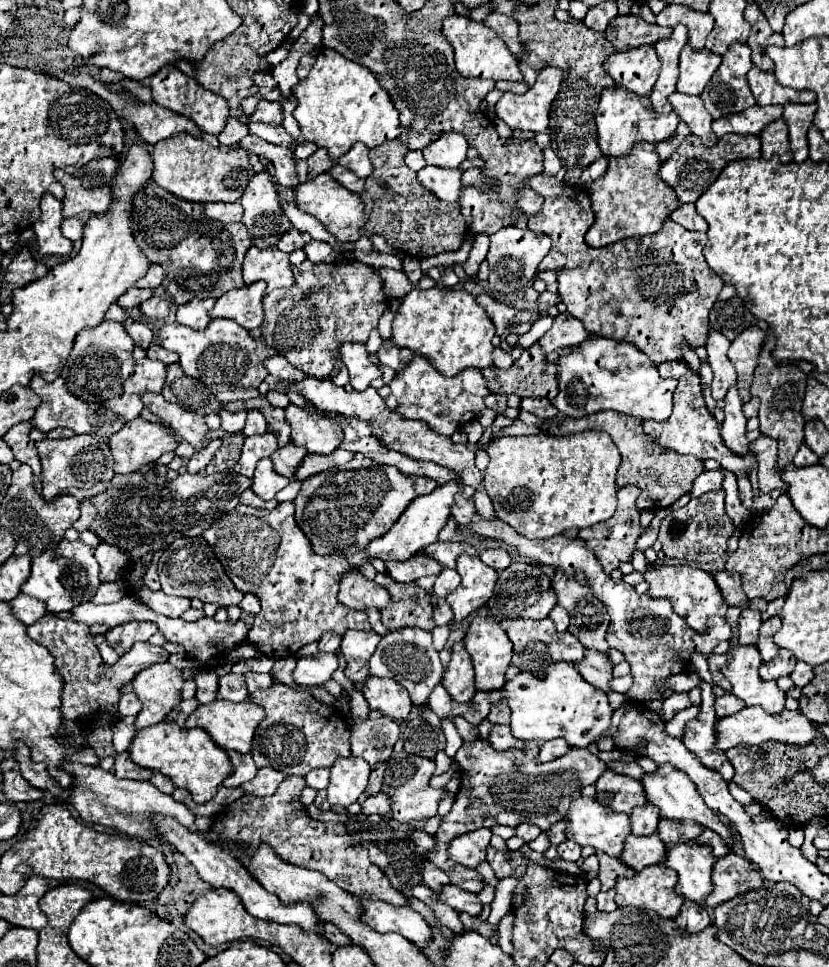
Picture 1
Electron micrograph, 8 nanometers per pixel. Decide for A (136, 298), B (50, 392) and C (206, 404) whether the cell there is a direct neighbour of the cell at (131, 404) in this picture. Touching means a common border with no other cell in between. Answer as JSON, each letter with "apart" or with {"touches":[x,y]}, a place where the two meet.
{"A":"apart","B":{"touches":[116,414]},"C":"apart"}

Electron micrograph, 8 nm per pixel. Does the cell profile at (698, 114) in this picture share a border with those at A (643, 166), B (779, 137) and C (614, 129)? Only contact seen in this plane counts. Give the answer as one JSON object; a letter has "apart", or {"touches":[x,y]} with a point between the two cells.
{"A":"apart","B":"apart","C":{"touches":[677,114]}}

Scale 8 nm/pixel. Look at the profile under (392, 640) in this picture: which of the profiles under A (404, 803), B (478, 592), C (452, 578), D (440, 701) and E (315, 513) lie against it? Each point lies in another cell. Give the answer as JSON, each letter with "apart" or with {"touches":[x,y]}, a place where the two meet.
{"A":"apart","B":"apart","C":"apart","D":{"touches":[431,692]},"E":"apart"}

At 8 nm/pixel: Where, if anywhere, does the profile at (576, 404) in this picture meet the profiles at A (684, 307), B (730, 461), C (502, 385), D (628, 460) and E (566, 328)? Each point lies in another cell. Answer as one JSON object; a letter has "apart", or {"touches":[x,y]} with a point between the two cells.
{"A":{"touches":[628,342]},"B":{"touches":[672,396]},"C":{"touches":[557,382]},"D":{"touches":[616,411]},"E":{"touches":[584,339]}}

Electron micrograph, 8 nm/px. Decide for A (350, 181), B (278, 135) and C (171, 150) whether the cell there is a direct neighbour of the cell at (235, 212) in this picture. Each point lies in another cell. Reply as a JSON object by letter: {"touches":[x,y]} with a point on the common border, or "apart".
{"A":"apart","B":"apart","C":{"touches":[222,202]}}

